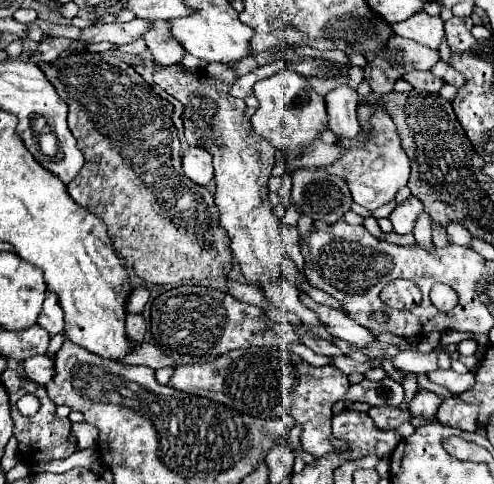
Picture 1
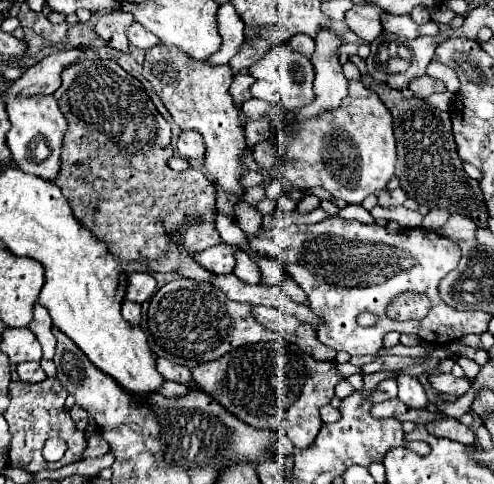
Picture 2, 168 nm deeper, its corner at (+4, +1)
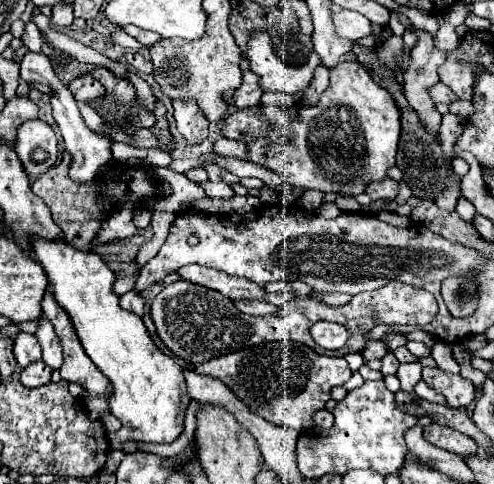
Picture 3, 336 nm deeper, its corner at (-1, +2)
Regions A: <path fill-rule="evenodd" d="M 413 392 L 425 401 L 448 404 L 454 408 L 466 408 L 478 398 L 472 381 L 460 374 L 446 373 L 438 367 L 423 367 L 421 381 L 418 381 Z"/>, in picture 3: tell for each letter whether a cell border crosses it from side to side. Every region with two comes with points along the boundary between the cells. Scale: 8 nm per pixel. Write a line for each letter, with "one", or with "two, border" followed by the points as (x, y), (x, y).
A: two, border (421, 380), (439, 392), (446, 403)

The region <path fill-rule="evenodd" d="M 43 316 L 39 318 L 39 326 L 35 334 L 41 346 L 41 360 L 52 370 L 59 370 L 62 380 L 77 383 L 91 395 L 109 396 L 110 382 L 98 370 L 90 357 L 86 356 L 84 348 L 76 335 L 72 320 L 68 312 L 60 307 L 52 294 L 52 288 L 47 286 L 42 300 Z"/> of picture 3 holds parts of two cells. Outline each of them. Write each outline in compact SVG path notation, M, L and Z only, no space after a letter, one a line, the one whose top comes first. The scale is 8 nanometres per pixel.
M50 286L46 288L42 310L45 320L53 325L63 349L63 365L59 369L62 380L77 383L91 395L109 396L110 382L86 356L68 312L58 305Z
M40 316L35 334L41 346L41 360L52 370L59 370L63 365L63 349L60 346L54 328L45 316Z

